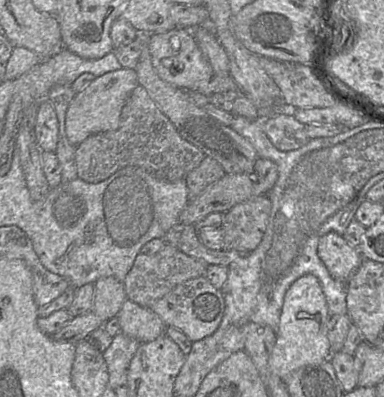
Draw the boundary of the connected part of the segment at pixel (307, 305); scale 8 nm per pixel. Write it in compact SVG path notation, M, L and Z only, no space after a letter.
M305 274L295 280L284 296L276 343L270 359L271 369L283 381L302 366L329 360L331 353L327 338L331 315L317 277Z

